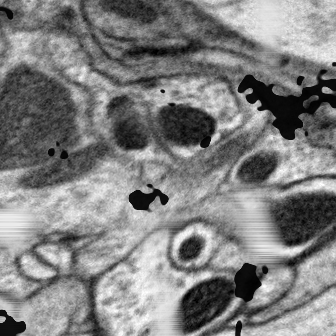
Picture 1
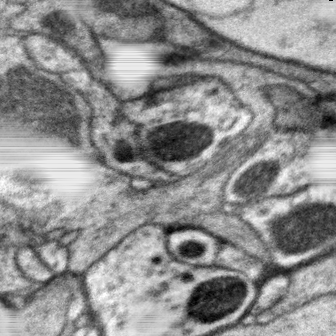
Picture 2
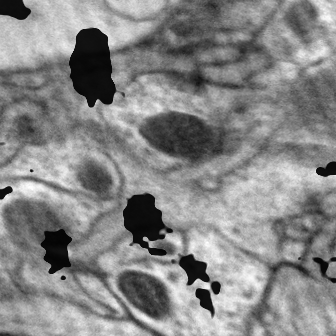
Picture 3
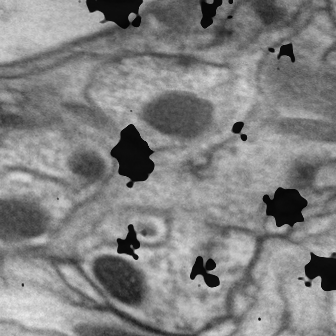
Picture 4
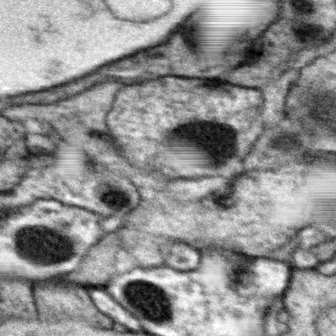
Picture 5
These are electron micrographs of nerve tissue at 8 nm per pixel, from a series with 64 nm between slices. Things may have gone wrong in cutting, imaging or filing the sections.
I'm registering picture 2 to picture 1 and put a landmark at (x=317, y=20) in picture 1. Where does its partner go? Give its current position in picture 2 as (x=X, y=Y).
(x=322, y=22)

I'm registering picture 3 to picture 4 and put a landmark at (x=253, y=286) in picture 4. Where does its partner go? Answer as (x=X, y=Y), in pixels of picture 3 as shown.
(x=269, y=314)

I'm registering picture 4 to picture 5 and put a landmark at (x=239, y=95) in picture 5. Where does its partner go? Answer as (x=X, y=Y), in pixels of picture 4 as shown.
(x=213, y=72)

